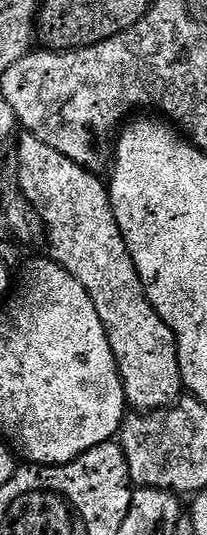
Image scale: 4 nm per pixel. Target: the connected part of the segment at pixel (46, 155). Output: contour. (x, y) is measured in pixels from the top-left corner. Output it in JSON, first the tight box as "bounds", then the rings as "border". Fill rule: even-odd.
{"bounds":[17,133,185,413],"border":[[[23,133],[18,136],[17,147],[18,143],[19,189],[31,204],[45,232],[45,239],[47,235],[47,243],[51,246],[50,258],[65,268],[70,275],[77,277],[77,281],[81,281],[105,325],[105,333],[109,337],[109,345],[117,361],[128,408],[139,413],[150,413],[174,407],[185,391],[179,368],[179,346],[169,325],[165,325],[163,318],[156,313],[147,299],[137,269],[133,265],[133,257],[113,217],[111,197],[104,180],[102,183],[94,175],[94,170],[69,161],[69,157],[57,153],[57,149],[49,149],[49,145],[45,145],[45,141],[37,141],[37,137]]]}

